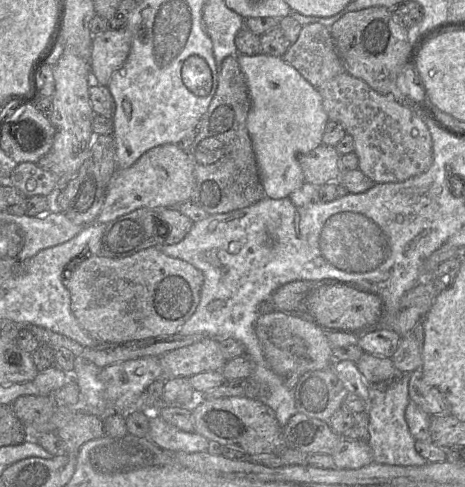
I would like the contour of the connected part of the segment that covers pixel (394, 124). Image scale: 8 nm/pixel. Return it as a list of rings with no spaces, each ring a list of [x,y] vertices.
[[[346,71],[338,74],[317,88],[329,120],[338,122],[354,139],[354,151],[359,159],[359,169],[374,183],[402,182],[427,171],[433,162],[433,145],[424,116],[430,117],[415,103],[406,103],[385,96],[361,79]]]

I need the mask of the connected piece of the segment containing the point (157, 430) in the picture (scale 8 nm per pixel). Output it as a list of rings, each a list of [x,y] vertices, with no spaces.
[[[159,413],[149,416],[147,438],[167,452],[206,452],[209,443],[207,438],[196,432],[187,433],[179,430],[163,420]]]

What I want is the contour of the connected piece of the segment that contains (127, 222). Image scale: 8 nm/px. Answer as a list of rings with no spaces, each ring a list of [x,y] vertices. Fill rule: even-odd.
[[[139,208],[107,223],[102,236],[102,256],[124,258],[141,250],[161,246],[166,237],[165,223],[157,221],[157,213]],[[161,223],[161,232],[157,230]]]

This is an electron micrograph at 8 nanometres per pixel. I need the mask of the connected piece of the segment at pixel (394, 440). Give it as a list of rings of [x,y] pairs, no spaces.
[[[400,373],[400,376],[382,391],[373,392],[371,389],[366,418],[369,431],[368,443],[375,463],[397,466],[422,466],[428,463],[416,451],[416,439],[411,434],[405,419],[405,410],[410,402],[408,390],[409,374]]]

